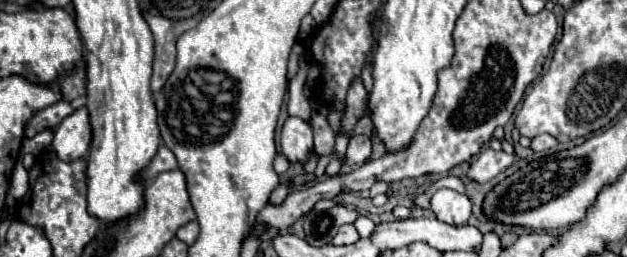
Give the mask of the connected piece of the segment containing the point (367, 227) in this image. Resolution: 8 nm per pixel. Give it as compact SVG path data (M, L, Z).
M359 217L353 225L357 227L357 233L359 233L359 237L361 237L361 239L371 237L371 233L375 231L375 223L373 223L369 217Z

